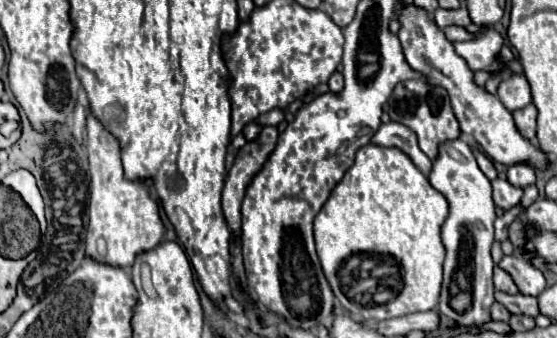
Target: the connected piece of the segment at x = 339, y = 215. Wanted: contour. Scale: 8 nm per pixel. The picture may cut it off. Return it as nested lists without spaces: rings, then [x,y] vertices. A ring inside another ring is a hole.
[[[376,144],[362,146],[354,166],[332,190],[332,196],[314,220],[314,238],[322,270],[344,310],[364,320],[388,320],[412,312],[436,310],[443,280],[444,246],[440,240],[440,226],[444,218],[448,218],[446,198],[432,190],[426,176],[402,150]],[[360,252],[390,254],[400,260],[404,288],[394,300],[382,306],[366,306],[346,296],[340,286],[338,268],[348,254]]]

